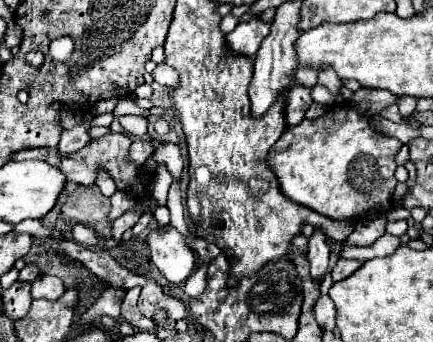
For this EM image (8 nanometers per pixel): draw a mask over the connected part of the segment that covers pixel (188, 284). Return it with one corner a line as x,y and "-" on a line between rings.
201,265
197,269
197,273
185,281
183,289
189,297
201,297
203,289
205,289
205,267
207,265

